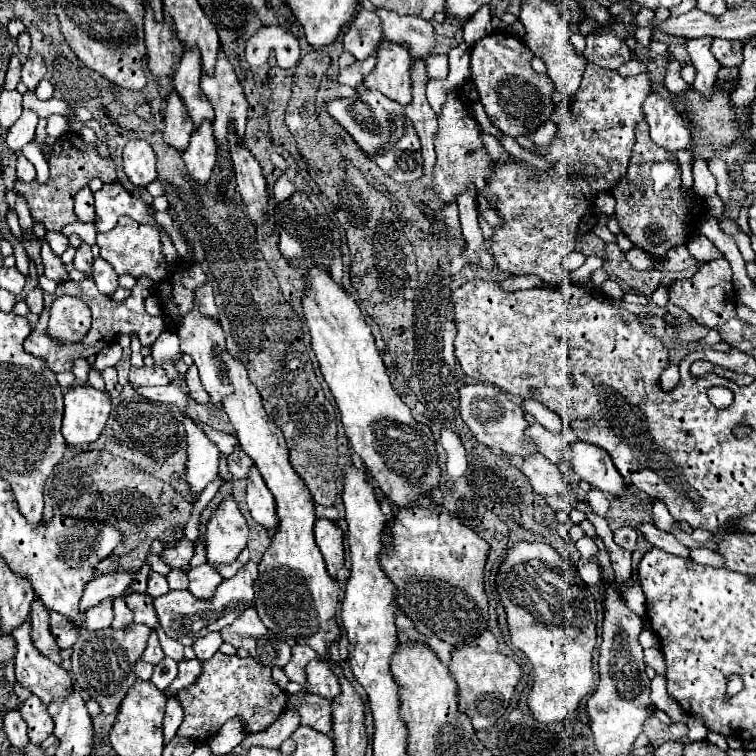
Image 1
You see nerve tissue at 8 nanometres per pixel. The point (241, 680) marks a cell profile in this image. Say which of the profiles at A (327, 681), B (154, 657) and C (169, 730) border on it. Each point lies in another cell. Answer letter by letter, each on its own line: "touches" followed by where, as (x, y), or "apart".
A: apart
B: apart
C: touches (182, 713)

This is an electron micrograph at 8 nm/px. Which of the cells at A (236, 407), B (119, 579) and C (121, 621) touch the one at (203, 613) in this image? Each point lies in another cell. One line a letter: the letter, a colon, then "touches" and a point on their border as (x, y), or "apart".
A: touches (254, 584)
B: apart
C: apart

